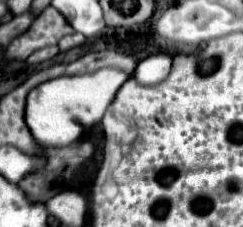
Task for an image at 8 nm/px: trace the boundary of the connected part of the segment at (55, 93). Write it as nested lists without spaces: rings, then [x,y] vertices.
[[[102,68],[94,74],[84,76],[62,76],[56,80],[42,82],[26,96],[26,112],[24,120],[34,136],[36,144],[46,148],[62,148],[80,140],[82,134],[100,124],[108,104],[114,100],[118,88],[128,80],[128,74],[118,68]]]

